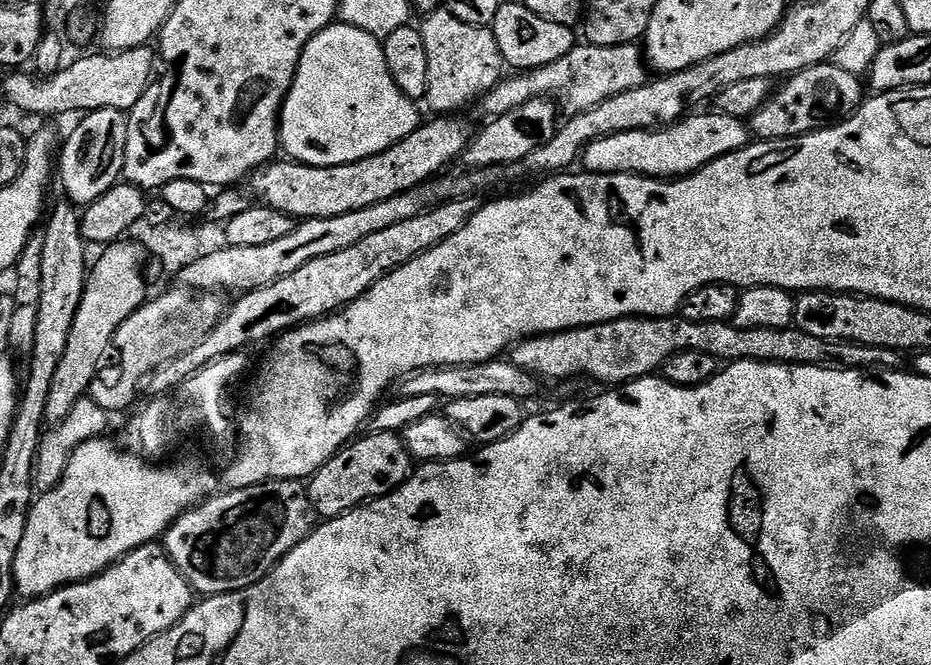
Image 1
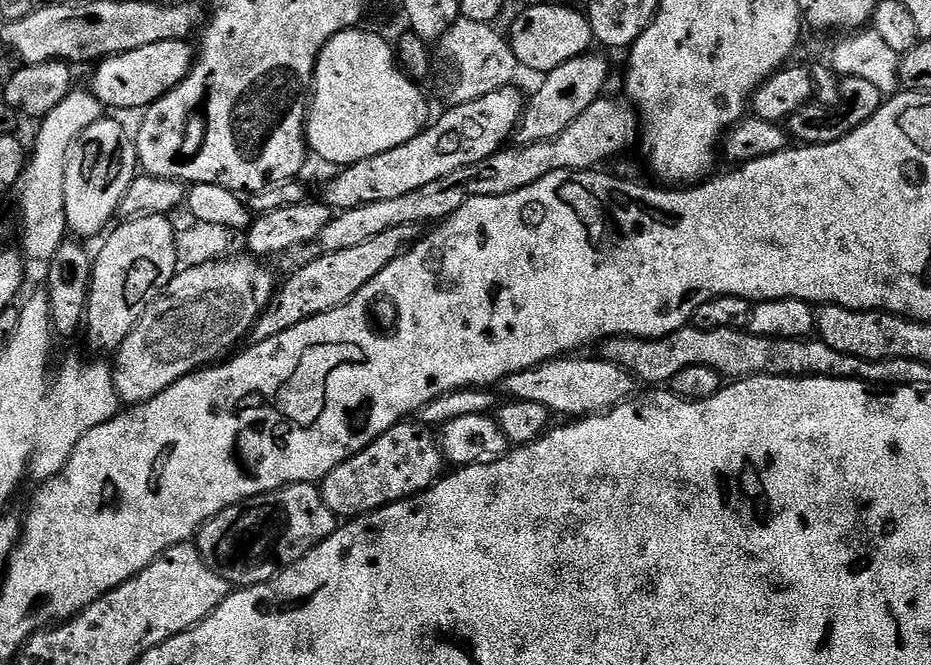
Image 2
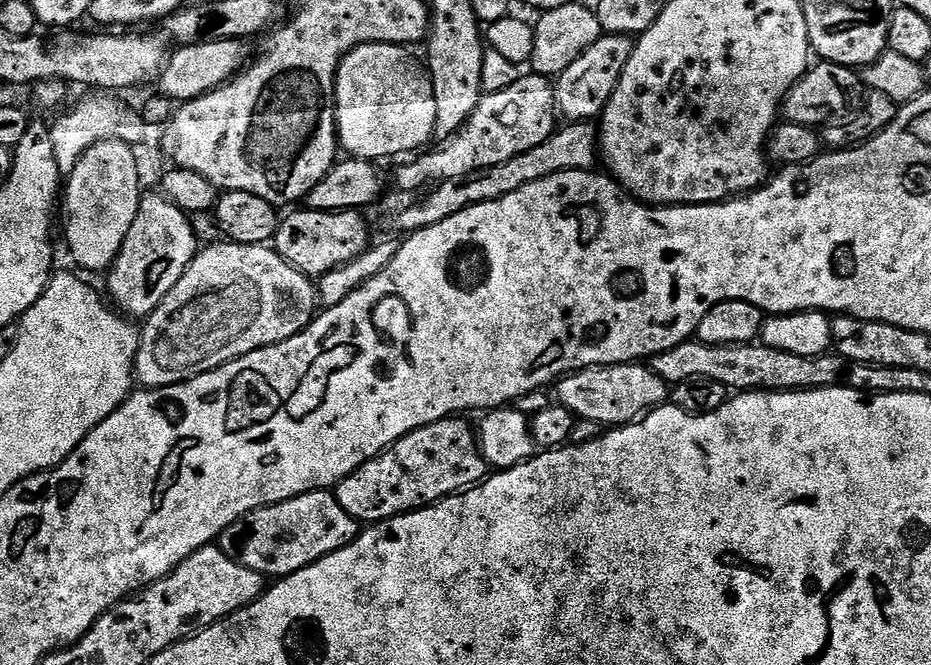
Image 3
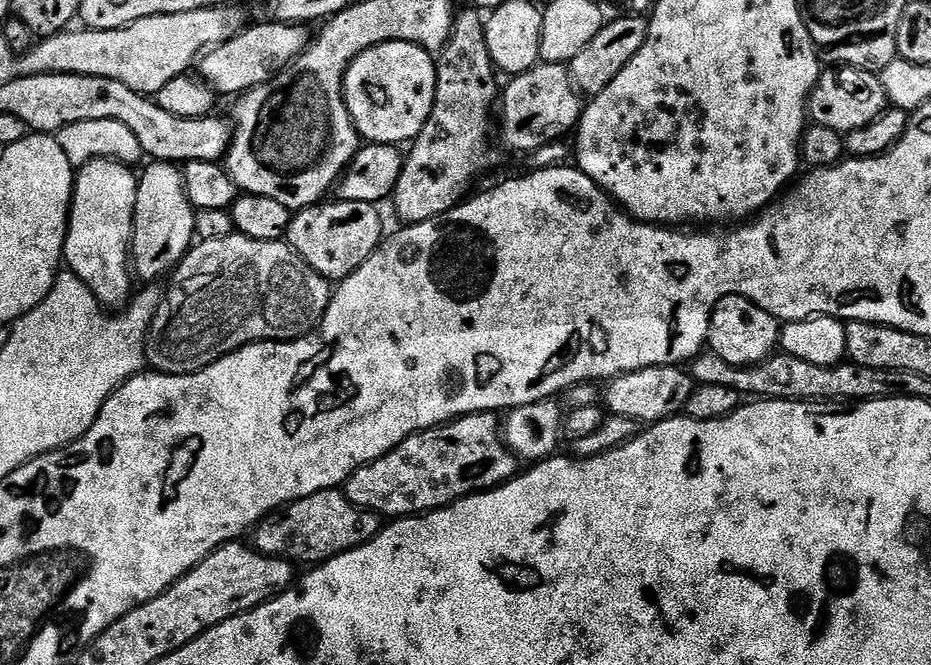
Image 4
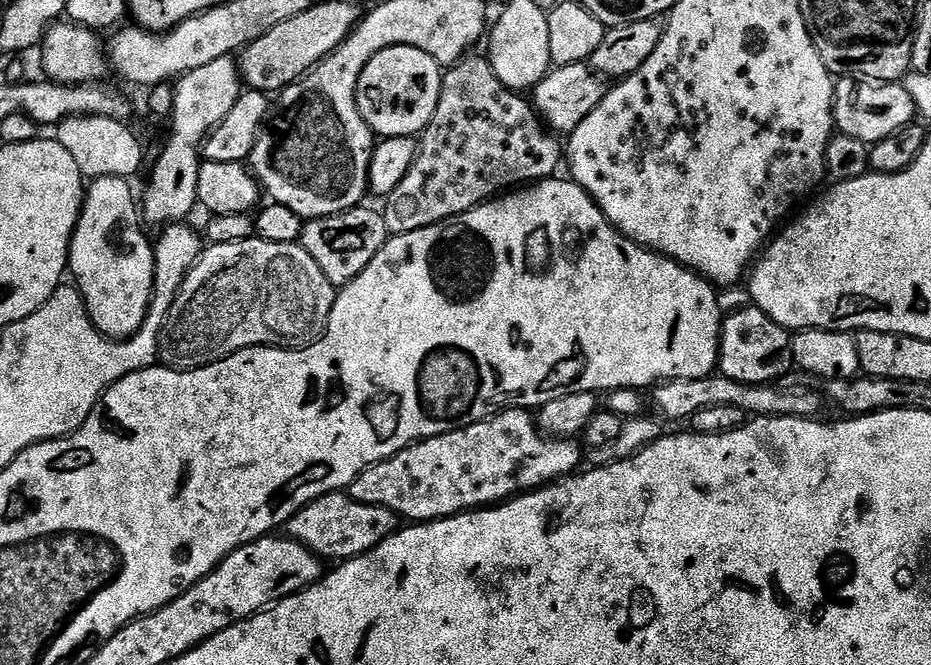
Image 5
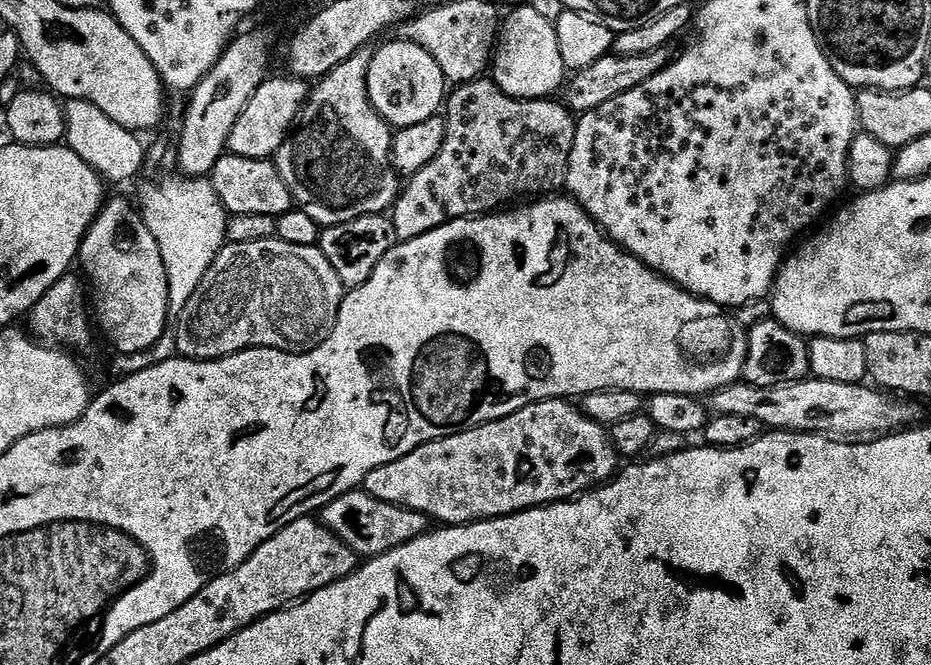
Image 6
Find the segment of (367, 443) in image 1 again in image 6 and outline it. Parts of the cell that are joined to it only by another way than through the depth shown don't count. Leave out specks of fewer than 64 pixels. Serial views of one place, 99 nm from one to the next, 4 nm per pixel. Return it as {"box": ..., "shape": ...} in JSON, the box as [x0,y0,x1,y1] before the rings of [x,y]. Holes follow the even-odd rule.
{"box":[362,398,618,526],"shape":[[[564,398],[543,400],[537,404],[528,404],[522,410],[518,410],[501,420],[495,420],[477,428],[467,428],[465,432],[455,432],[453,436],[447,436],[441,440],[426,442],[422,446],[418,446],[418,450],[406,454],[406,458],[398,458],[398,462],[386,462],[386,466],[378,466],[378,470],[370,470],[370,474],[362,485],[363,491],[369,492],[374,498],[378,498],[378,502],[390,502],[399,508],[409,508],[422,513],[433,521],[440,520],[436,522],[444,526],[474,524],[477,520],[497,520],[499,516],[513,516],[516,512],[525,512],[531,508],[545,508],[548,504],[560,504],[563,500],[575,500],[577,496],[582,496],[585,492],[592,491],[593,488],[607,484],[613,476],[617,475],[616,460],[618,461],[618,453],[616,447],[612,445],[609,429],[585,416],[577,405],[575,408],[572,404],[575,403]]]}

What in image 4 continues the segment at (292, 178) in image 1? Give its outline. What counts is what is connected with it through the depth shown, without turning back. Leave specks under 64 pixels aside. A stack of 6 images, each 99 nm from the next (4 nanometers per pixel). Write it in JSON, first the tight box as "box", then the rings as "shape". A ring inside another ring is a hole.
{"box":[498,62,586,154],"shape":[[[541,62],[507,83],[498,100],[498,140],[500,136],[510,151],[531,154],[542,146],[563,141],[567,132],[575,133],[586,104],[570,79],[569,65]]]}

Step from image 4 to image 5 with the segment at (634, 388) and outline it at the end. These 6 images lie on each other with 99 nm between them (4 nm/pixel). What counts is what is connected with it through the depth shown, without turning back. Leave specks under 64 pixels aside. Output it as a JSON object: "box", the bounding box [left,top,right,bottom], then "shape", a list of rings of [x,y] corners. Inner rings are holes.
{"box":[650,374,822,421],"shape":[[[713,374],[706,378],[693,380],[666,380],[657,383],[651,389],[650,400],[668,420],[691,421],[698,410],[706,410],[710,406],[738,406],[746,414],[757,416],[807,416],[816,418],[820,413],[820,400],[822,396],[816,392],[783,392],[780,386],[766,384],[743,384],[734,382],[730,378]]]}

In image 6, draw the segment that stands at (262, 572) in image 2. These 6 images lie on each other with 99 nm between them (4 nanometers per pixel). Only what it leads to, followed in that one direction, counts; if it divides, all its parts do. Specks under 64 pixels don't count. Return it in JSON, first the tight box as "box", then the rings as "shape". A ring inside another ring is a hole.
{"box":[318,490,430,558],"shape":[[[363,490],[334,498],[334,502],[320,509],[318,519],[360,558],[381,556],[398,546],[406,546],[406,542],[414,542],[430,531],[429,517],[409,508],[399,508],[390,502],[378,502],[378,498]]]}

